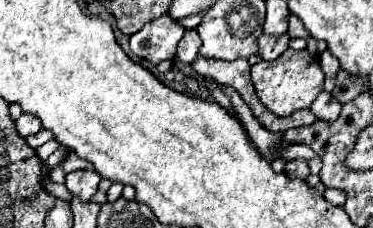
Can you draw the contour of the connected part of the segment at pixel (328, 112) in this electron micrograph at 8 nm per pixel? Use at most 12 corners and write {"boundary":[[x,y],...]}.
{"boundary":[[322,91],[310,111],[322,121],[338,119],[342,105]]}

